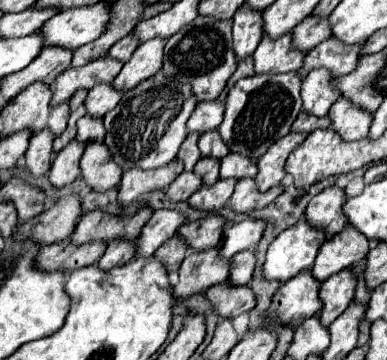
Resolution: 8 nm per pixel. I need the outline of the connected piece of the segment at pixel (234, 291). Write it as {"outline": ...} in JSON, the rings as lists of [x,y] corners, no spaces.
{"outline":[[[228,282],[208,288],[204,296],[210,300],[214,312],[222,318],[236,318],[238,314],[256,306],[254,292],[248,286],[232,286]]]}

